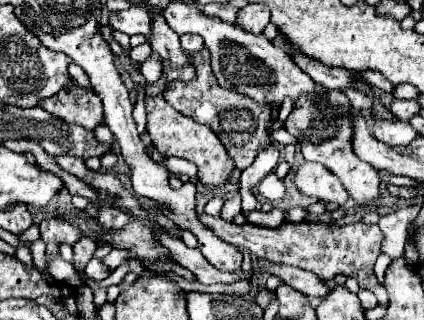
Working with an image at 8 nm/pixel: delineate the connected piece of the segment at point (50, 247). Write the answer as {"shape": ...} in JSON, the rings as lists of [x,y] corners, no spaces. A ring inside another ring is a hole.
{"shape":[[[60,218],[44,220],[40,224],[40,232],[42,232],[42,240],[46,242],[46,260],[52,260],[58,256],[58,246],[62,242],[74,244],[80,238],[80,230]]]}

